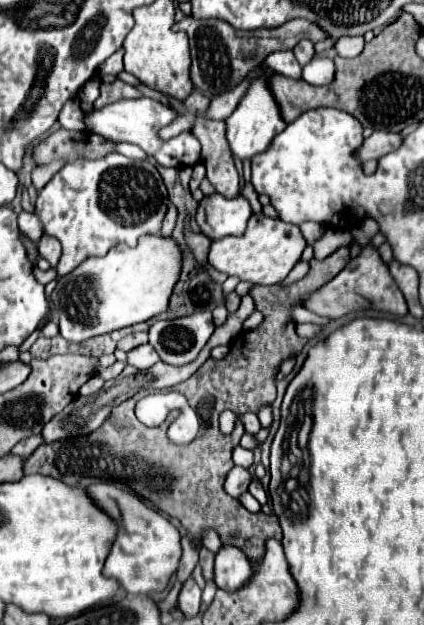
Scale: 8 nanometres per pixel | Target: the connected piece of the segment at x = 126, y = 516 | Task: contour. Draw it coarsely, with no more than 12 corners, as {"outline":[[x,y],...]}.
{"outline":[[91,484],[121,520],[103,574],[127,594],[163,590],[181,558],[179,530],[135,492]]}

